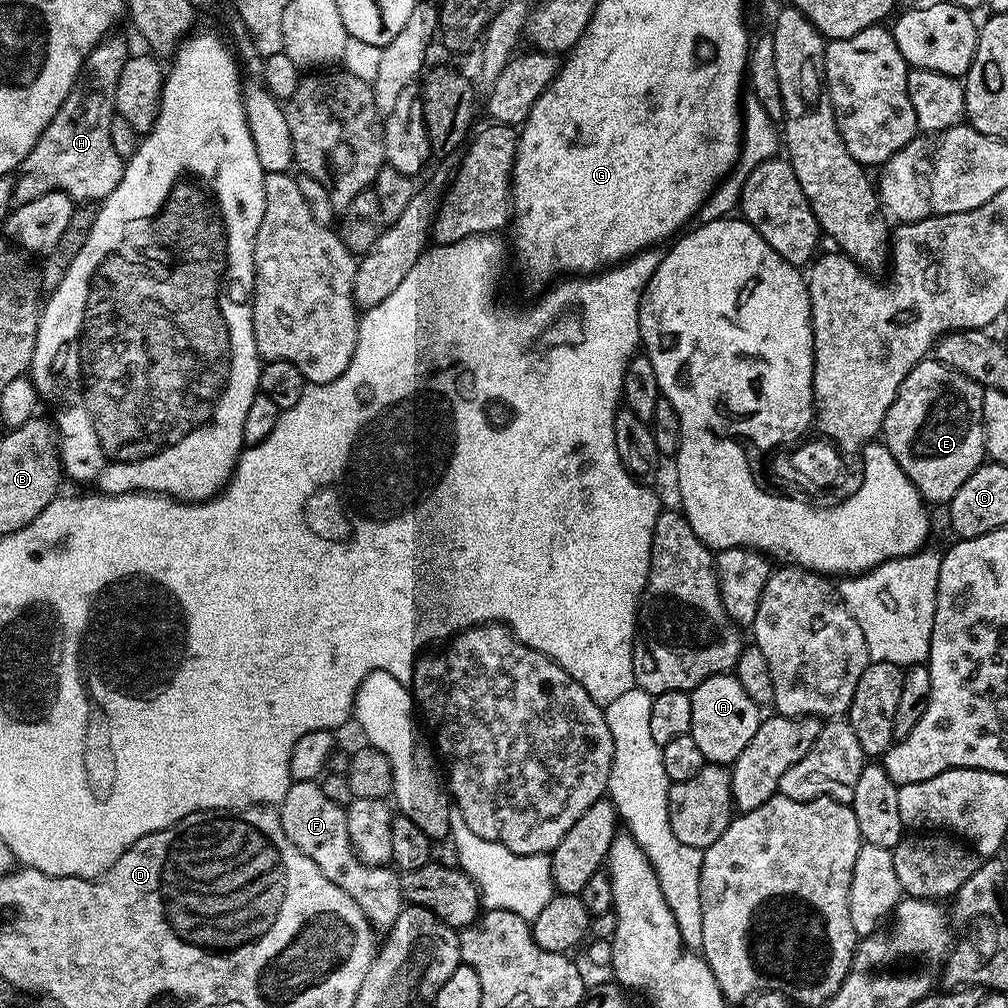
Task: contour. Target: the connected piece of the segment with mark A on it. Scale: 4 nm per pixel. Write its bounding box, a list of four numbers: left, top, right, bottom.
[690,674,762,766]

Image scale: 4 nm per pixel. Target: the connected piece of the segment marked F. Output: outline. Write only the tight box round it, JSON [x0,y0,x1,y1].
[278,780,406,934]

